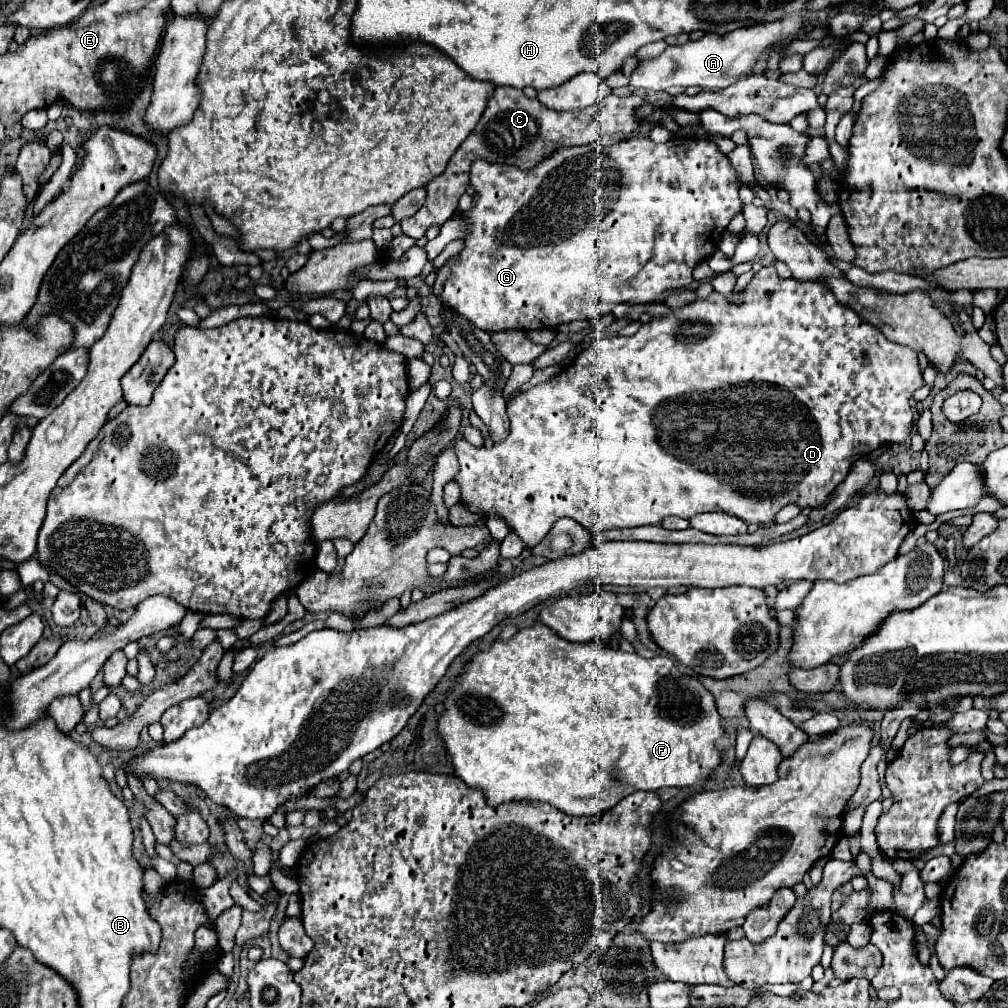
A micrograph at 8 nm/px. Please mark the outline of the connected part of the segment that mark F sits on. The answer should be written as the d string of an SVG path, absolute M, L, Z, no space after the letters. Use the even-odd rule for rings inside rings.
M536 624L530 628L518 630L518 634L506 642L492 642L492 646L484 652L478 652L468 670L460 676L452 694L446 702L446 714L438 720L438 732L446 740L448 752L452 756L452 764L456 774L472 788L478 788L488 806L498 806L512 800L538 800L548 802L560 812L568 816L594 816L614 808L622 798L636 790L660 790L660 788L688 788L700 784L710 778L710 774L720 766L722 754L716 748L716 740L724 736L722 718L716 708L716 700L710 690L696 676L688 676L682 672L670 672L670 658L656 656L652 660L644 660L638 654L628 654L622 650L614 650L604 646L602 642L568 642L554 634L548 626Z

